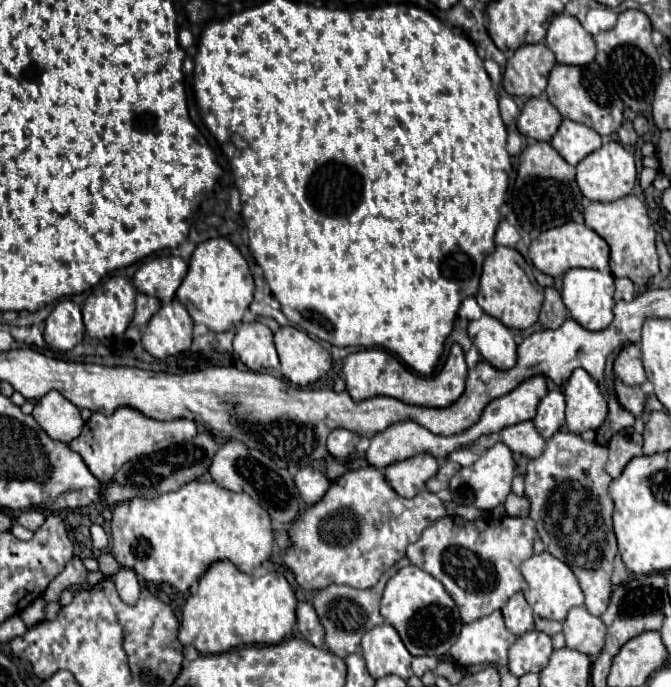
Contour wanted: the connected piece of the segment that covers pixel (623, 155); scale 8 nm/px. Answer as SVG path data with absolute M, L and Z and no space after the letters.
M606 142L602 148L588 154L578 166L576 166L576 182L582 190L582 194L592 202L614 202L628 194L632 194L632 188L636 184L636 160L634 156L624 150L620 142Z

